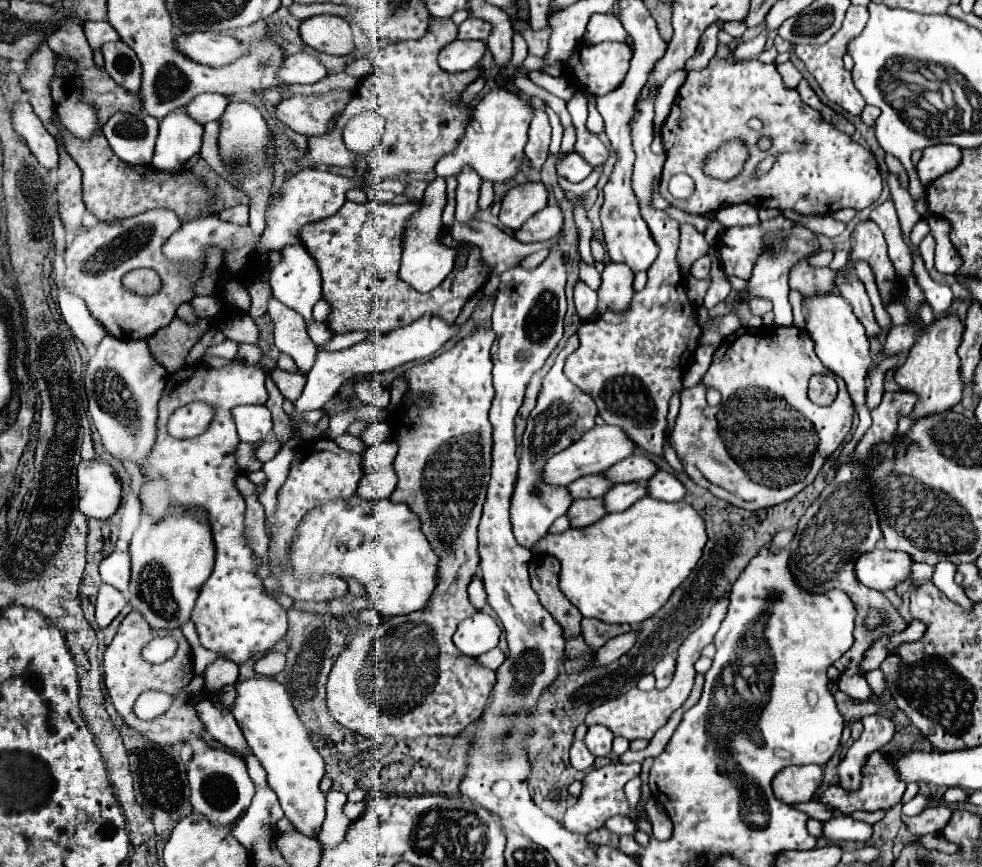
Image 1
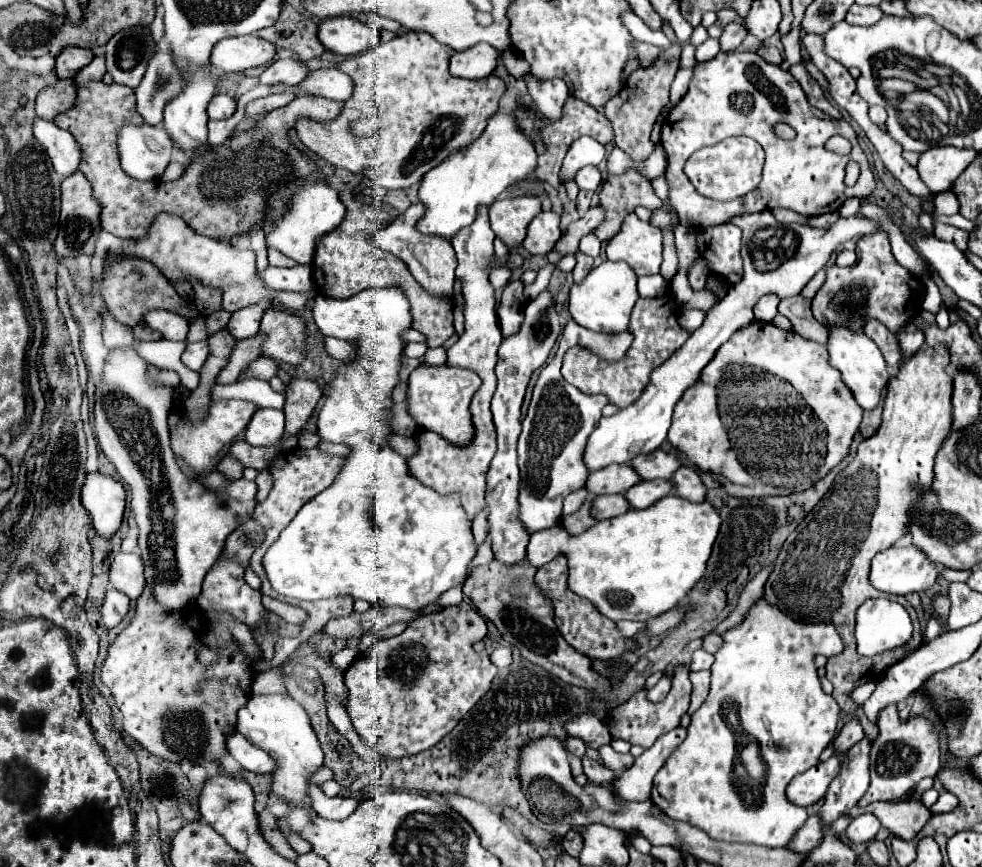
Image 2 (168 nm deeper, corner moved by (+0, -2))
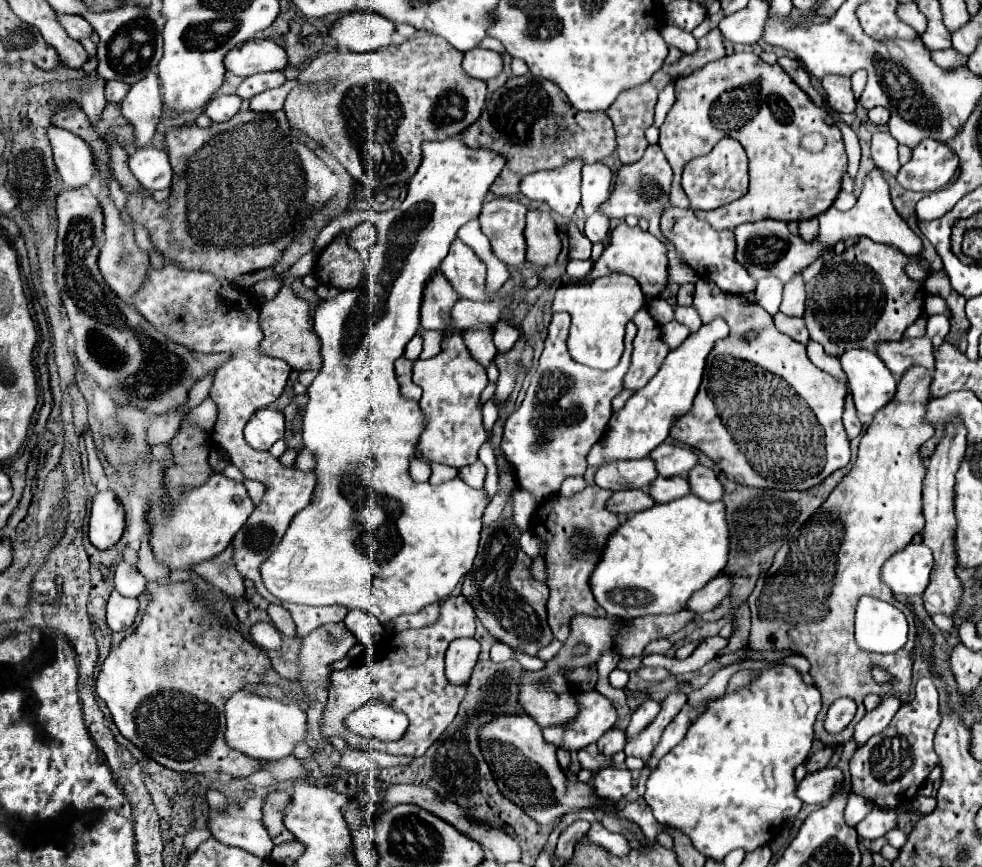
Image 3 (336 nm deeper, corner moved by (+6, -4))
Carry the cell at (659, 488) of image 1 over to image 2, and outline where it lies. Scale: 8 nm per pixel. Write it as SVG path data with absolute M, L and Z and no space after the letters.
M690 466L678 468L676 474L672 476L672 480L676 482L676 496L682 496L690 502L706 500L706 486Z

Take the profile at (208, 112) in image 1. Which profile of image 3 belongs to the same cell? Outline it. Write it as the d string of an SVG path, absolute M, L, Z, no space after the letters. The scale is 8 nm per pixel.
M214 96L208 102L204 114L214 122L226 122L240 110L240 104L242 104L240 96Z

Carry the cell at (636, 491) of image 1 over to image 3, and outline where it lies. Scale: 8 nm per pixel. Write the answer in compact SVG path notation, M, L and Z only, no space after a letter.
M670 476L670 478L656 478L650 488L648 488L648 494L654 498L654 502L670 502L670 500L676 500L676 498L682 498L690 492L690 486L688 486L688 480L682 478L682 476Z

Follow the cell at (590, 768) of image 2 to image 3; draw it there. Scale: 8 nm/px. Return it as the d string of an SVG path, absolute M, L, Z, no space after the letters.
M604 768L594 774L592 784L598 796L604 796L606 800L618 804L624 802L632 792L632 772L618 768Z

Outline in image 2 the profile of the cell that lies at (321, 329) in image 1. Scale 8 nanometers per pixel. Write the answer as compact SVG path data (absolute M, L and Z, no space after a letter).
M326 338L326 350L328 350L328 354L330 356L334 356L336 360L340 360L340 362L346 362L354 352L350 352L350 350L354 350L348 342L342 342L342 340L334 340L334 338Z

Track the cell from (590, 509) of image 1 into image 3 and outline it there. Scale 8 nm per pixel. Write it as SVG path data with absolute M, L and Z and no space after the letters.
M620 490L620 492L614 492L606 502L606 508L610 512L622 514L622 516L630 516L652 506L654 506L654 500L644 490Z

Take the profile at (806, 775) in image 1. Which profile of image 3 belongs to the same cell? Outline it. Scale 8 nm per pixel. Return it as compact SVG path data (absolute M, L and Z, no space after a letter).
M822 768L818 772L806 774L796 784L796 796L804 804L826 804L828 798L842 786L844 776L840 768Z

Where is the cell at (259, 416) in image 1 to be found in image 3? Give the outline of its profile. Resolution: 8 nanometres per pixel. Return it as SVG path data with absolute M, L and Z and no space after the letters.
M258 410L244 428L246 442L256 450L268 450L276 440L284 436L284 416L278 410Z

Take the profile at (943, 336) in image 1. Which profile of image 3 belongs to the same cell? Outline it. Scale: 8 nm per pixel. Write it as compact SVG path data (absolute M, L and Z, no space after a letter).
M922 366L910 368L900 382L898 390L894 394L894 400L890 400L872 420L866 434L860 440L858 446L858 458L850 474L842 478L842 482L832 490L828 500L812 514L810 520L806 520L798 532L796 538L788 542L784 552L776 552L772 566L762 576L760 582L756 582L754 592L748 598L748 606L752 610L752 630L748 648L752 650L796 650L804 658L810 660L812 668L810 674L814 678L814 684L822 692L822 710L816 718L816 738L834 744L834 734L824 730L824 720L830 704L842 696L852 698L858 704L856 722L864 716L864 696L874 694L888 694L888 688L892 684L878 686L872 668L880 666L890 676L894 676L898 690L908 684L908 692L900 692L902 702L908 700L908 694L912 690L912 648L916 642L916 624L914 614L910 608L902 608L910 622L910 634L908 634L908 648L888 654L888 656L868 656L866 652L858 652L856 640L852 636L854 628L854 610L860 596L876 596L884 602L896 600L896 606L900 606L898 598L890 592L886 584L880 582L880 564L888 560L892 552L898 552L904 548L904 544L910 544L912 538L922 530L924 516L922 516L922 480L926 474L924 460L920 456L920 448L934 436L934 426L926 422L926 406L930 400L930 384L932 384L932 372L926 372Z

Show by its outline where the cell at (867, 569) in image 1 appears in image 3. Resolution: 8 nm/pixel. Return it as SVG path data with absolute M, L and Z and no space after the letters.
M912 542L884 562L880 580L896 596L908 598L914 594L922 594L926 590L930 570L932 570L932 550L924 544Z

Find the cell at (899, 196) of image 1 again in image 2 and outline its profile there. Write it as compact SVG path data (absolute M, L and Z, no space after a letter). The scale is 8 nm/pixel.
M928 272L922 276L922 282L924 282L924 288L926 288L926 296L924 296L922 308L932 312L932 314L938 314L940 308L942 308L942 298L940 298L938 286L934 284L934 280L932 280L932 276Z

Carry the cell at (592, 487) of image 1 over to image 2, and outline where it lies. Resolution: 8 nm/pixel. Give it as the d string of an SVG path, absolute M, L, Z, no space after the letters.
M610 464L598 472L588 474L586 488L590 494L620 494L638 484L642 478L634 472L630 464Z

